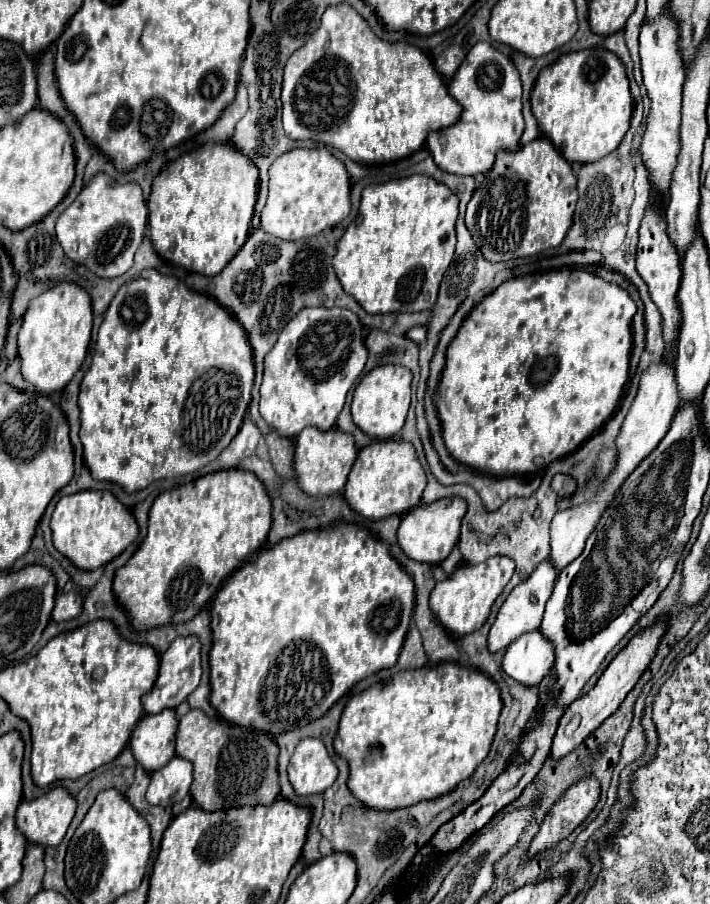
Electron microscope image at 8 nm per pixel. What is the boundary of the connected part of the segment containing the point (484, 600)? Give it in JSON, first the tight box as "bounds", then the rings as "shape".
{"bounds":[430,556,514,636],"shape":[[[490,556],[486,562],[470,566],[462,564],[446,580],[438,582],[430,594],[430,610],[440,626],[456,636],[466,636],[476,632],[488,618],[494,600],[502,594],[504,586],[514,574],[514,562],[506,556]]]}

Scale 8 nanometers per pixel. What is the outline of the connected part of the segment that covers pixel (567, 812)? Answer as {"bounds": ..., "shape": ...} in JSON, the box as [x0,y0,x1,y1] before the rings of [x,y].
{"bounds":[530,776,600,856],"shape":[[[586,776],[572,784],[548,810],[540,824],[540,832],[532,840],[530,856],[544,852],[562,838],[566,838],[596,806],[600,796],[600,782],[596,776]]]}

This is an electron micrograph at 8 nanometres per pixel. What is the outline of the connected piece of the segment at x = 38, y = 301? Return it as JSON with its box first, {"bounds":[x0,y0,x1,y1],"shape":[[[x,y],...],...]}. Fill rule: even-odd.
{"bounds":[18,282,92,394],"shape":[[[58,282],[54,288],[30,300],[18,332],[18,356],[22,376],[40,394],[62,390],[80,370],[92,332],[90,296],[74,282]]]}

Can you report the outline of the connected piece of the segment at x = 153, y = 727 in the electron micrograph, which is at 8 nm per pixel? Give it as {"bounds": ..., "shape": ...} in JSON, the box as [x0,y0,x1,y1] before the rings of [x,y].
{"bounds":[130,710,178,772],"shape":[[[174,710],[144,714],[136,724],[130,738],[130,748],[136,762],[146,772],[156,772],[158,768],[166,766],[172,756],[176,756],[176,726],[178,718]]]}

